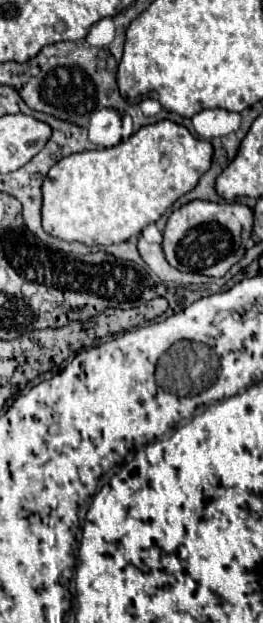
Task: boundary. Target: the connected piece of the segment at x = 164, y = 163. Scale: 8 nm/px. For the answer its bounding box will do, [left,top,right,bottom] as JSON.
[43,120,213,246]

